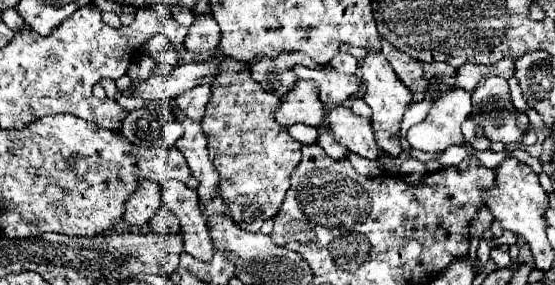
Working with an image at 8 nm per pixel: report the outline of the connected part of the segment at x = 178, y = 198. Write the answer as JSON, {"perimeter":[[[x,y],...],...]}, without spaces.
{"perimeter":[[[166,181],[162,185],[162,205],[180,219],[184,251],[200,261],[212,261],[212,237],[198,205],[198,193],[180,181]]]}

